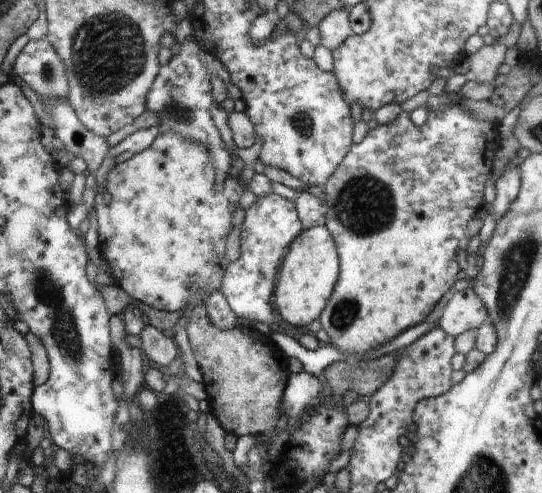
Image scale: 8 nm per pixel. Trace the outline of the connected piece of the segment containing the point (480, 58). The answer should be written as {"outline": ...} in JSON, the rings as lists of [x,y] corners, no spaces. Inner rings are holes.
{"outline":[[[503,40],[491,46],[483,46],[476,54],[468,56],[471,65],[470,77],[478,82],[492,84],[498,76],[498,68],[503,64],[508,46]]]}

